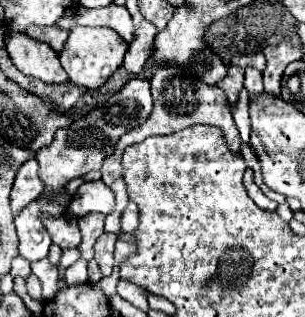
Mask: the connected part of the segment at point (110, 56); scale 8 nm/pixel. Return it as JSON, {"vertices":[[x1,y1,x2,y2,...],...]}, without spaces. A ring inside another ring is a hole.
{"vertices":[[75,27,71,29,63,51,59,53,61,65,67,71,69,79,75,85,87,87,87,89,97,89,101,87,115,71,117,67,123,63,123,55,127,51,129,43,123,41,123,37,119,37,113,29,95,29,95,27]]}

